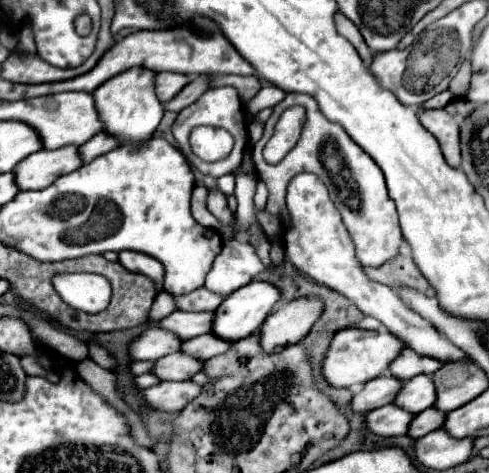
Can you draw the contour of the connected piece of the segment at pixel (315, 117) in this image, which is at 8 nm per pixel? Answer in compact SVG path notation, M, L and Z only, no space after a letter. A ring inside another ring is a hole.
M287 93L285 99L273 107L271 117L265 123L263 137L251 147L253 163L257 169L257 177L267 185L269 189L269 199L267 199L267 211L275 215L285 227L289 225L289 211L285 207L285 187L301 171L315 173L321 181L325 181L329 195L339 209L343 217L343 225L349 231L349 237L355 245L355 255L361 261L361 265L373 265L379 267L387 259L395 257L399 253L399 245L403 241L401 229L399 229L399 219L395 213L395 203L387 195L385 179L377 163L337 125L331 123L319 109L317 101L307 95L307 93ZM293 105L303 105L307 109L307 121L303 127L303 137L301 141L285 155L283 161L277 165L269 165L261 155L266 142L271 138L275 123L279 119L279 113L283 113L287 107Z

